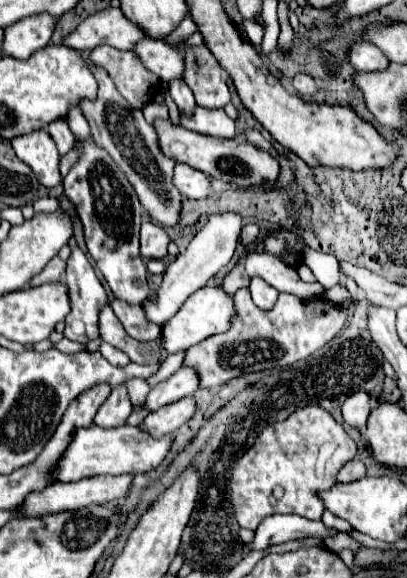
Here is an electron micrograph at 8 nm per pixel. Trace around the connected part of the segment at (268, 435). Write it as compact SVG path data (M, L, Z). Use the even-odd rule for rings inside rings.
M304 406L290 414L284 422L268 424L254 440L254 444L232 464L230 470L230 504L240 528L256 530L260 520L268 514L298 514L310 520L320 520L324 504L316 496L318 490L330 488L336 482L336 472L356 456L356 444L346 430L322 406Z

